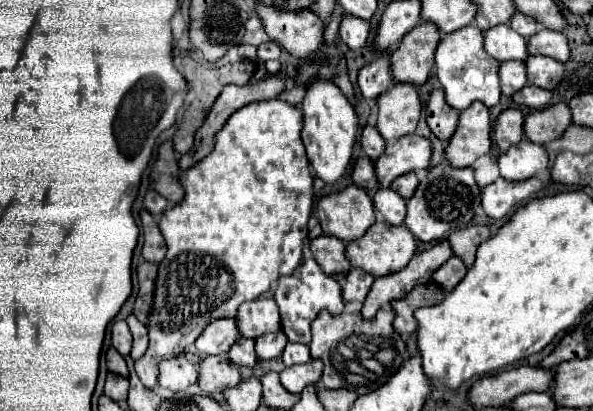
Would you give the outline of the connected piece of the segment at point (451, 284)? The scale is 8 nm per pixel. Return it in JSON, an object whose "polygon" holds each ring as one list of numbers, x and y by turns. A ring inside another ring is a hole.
{"polygon":[[452,257,452,259,448,259,440,269,434,271,432,281,434,281,436,285,442,285,442,289,452,291,452,289,464,279,466,271,468,271,466,265,464,265,458,257]]}

